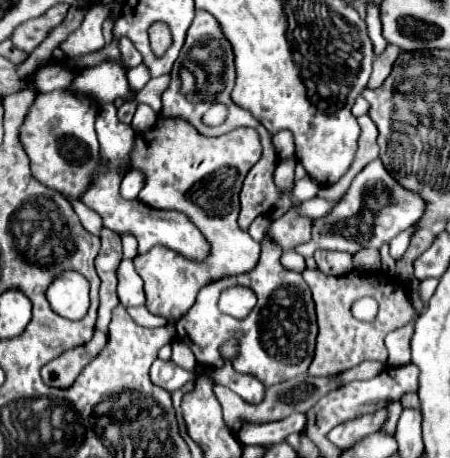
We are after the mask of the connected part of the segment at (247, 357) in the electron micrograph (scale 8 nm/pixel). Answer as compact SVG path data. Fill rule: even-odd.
M268 231L264 233L264 239L260 245L262 245L262 253L260 253L258 265L252 271L216 279L200 289L192 309L176 323L176 333L178 333L178 339L192 349L198 365L206 369L222 367L222 357L218 349L224 341L228 341L230 337L236 337L240 341L240 353L232 361L234 369L238 373L254 375L266 387L270 387L270 385L294 379L308 371L314 359L318 323L316 323L314 299L302 275L284 269L280 263L282 247L270 237ZM236 283L252 283L252 291L258 295L258 303L246 319L228 317L220 313L216 307L220 291Z

